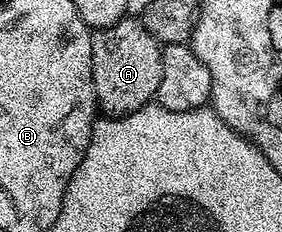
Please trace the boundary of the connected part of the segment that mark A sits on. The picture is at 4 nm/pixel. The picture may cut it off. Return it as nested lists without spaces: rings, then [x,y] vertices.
[[[122,19],[93,33],[91,75],[95,83],[97,108],[105,117],[126,117],[140,113],[156,98],[159,79],[163,79],[162,46],[140,23]]]

